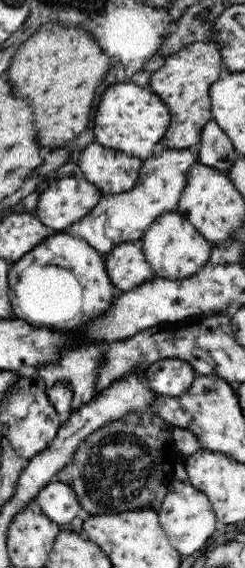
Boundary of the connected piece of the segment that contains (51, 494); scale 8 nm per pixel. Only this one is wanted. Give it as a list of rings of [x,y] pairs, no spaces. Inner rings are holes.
[[[59,480],[44,485],[34,500],[44,515],[62,528],[70,525],[81,508],[72,486]]]

